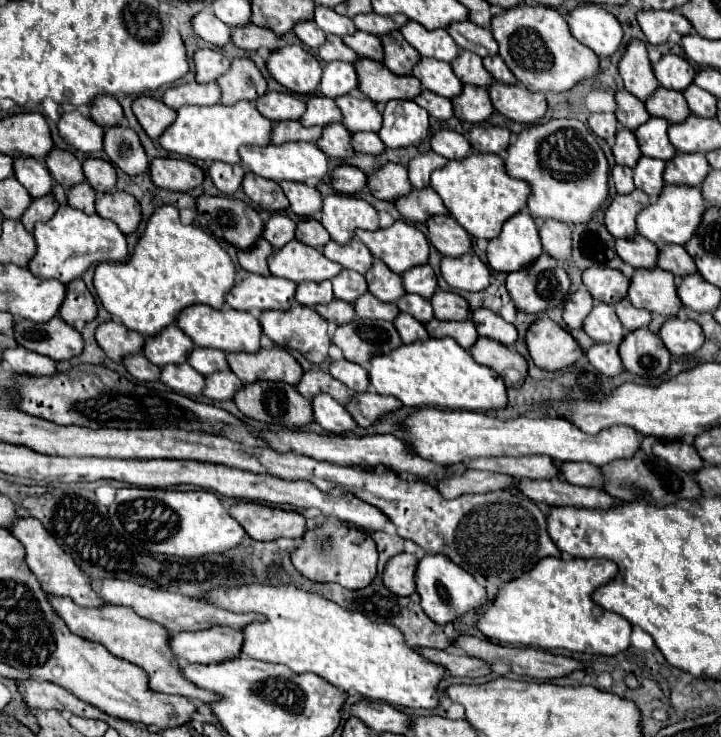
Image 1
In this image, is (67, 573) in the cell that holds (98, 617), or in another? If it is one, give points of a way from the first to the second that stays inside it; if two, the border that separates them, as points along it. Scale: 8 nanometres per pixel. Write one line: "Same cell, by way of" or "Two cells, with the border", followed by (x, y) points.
Two cells, with the border (47, 595), (69, 597), (75, 604), (84, 607), (99, 607), (104, 603)

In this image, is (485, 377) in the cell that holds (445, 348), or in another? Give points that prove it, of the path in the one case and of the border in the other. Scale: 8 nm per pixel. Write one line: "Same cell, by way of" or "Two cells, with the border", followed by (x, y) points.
Same cell, by way of (443, 352), (452, 359)

